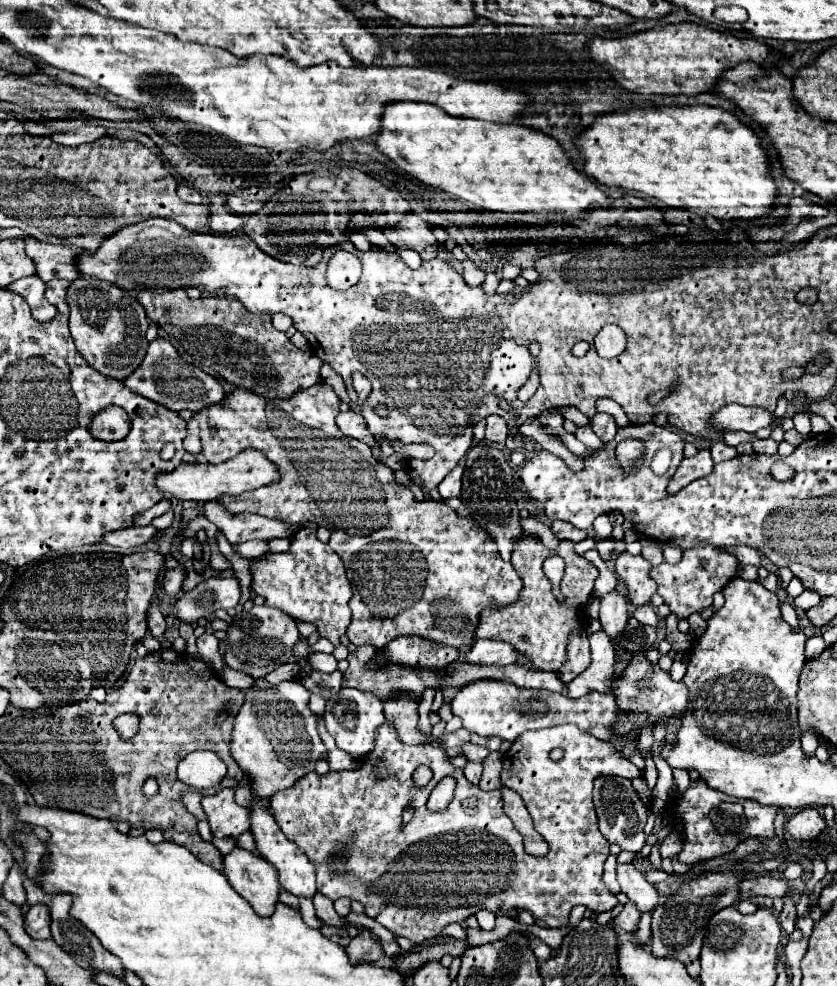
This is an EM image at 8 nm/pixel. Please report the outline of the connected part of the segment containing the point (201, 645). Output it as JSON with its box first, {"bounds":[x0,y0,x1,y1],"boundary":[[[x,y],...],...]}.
{"bounds":[196,634,226,678],"boundary":[[[202,634],[196,644],[204,662],[208,662],[208,666],[212,666],[212,670],[216,670],[216,676],[220,678],[220,670],[226,668],[226,664],[222,662],[224,658],[220,654],[220,640],[214,634]]]}

